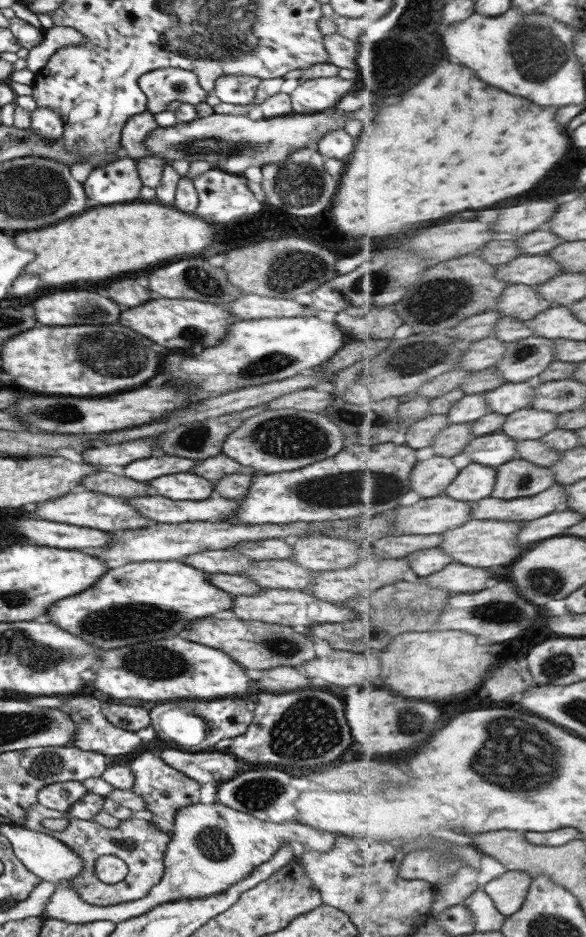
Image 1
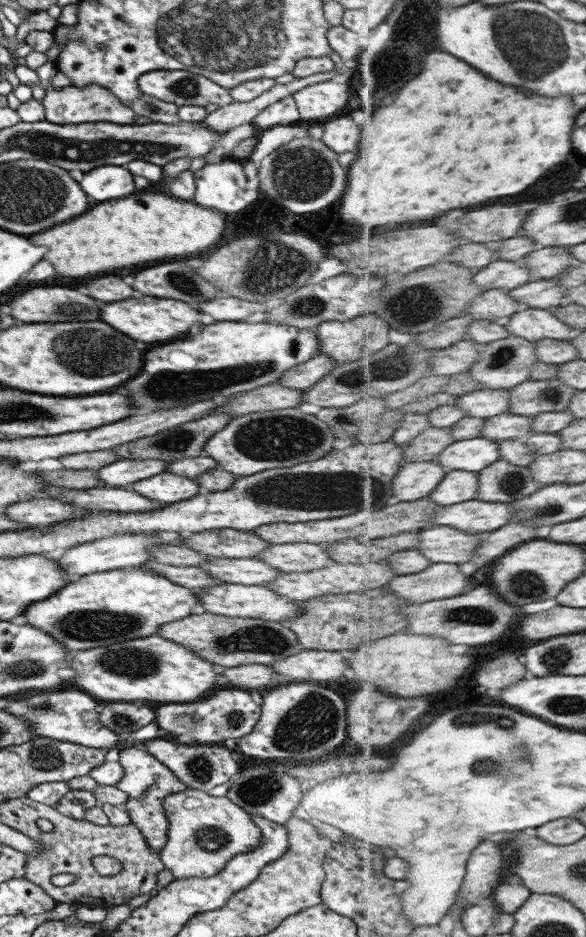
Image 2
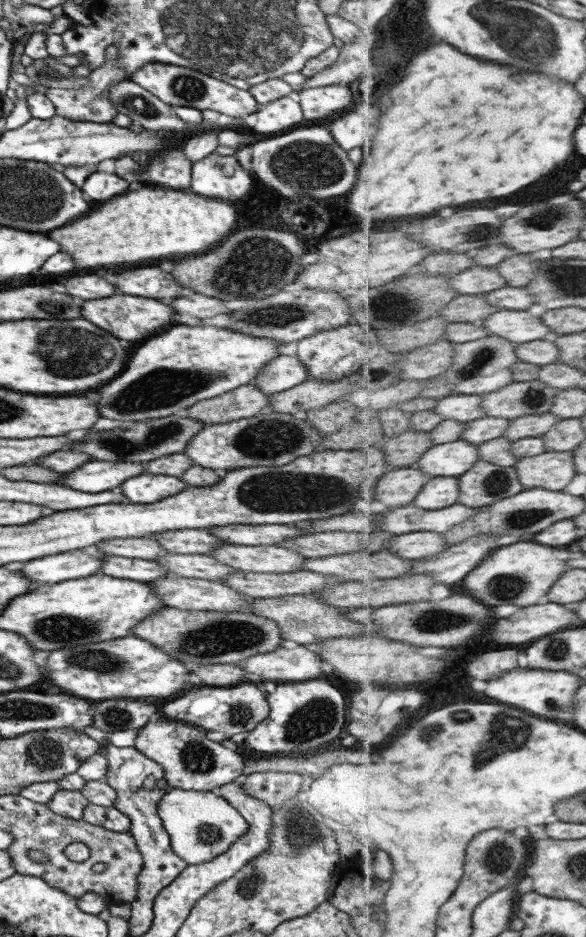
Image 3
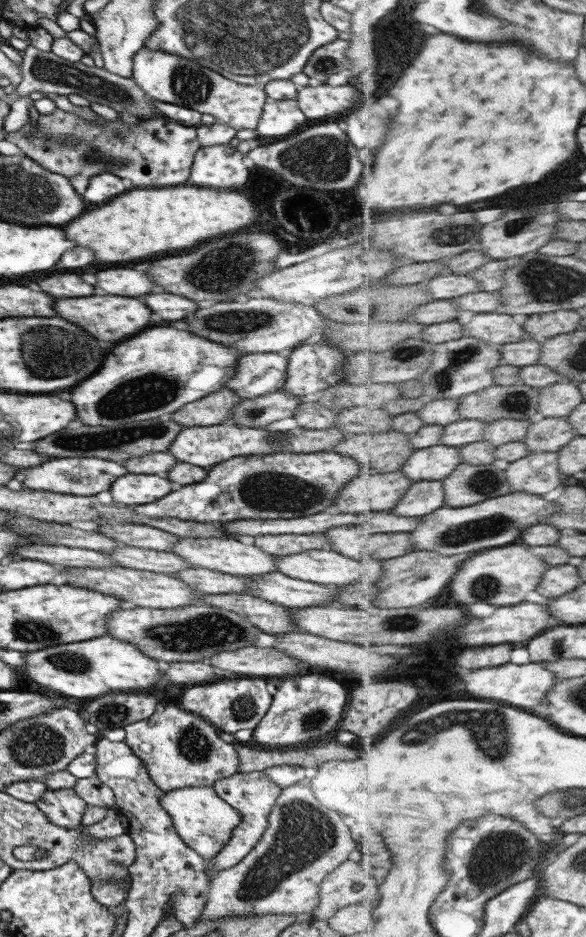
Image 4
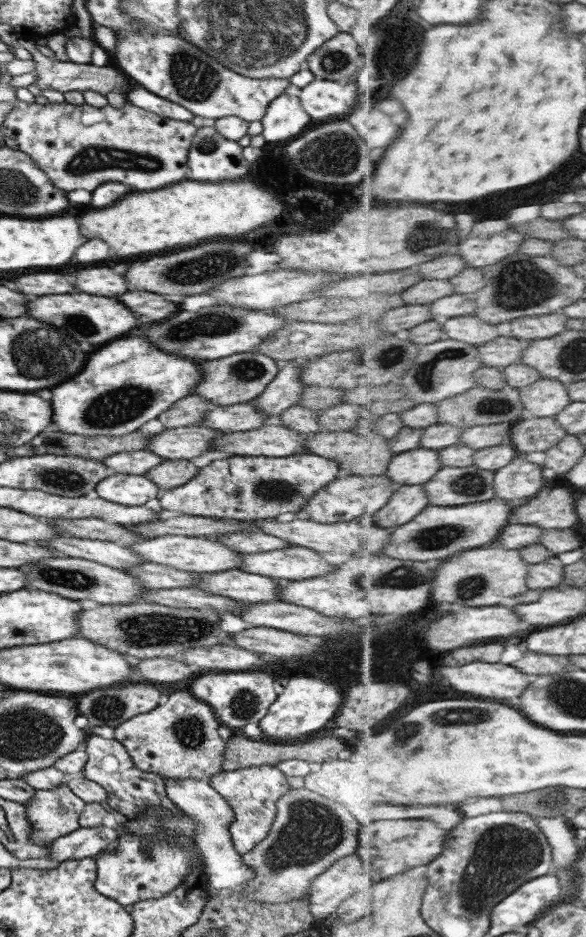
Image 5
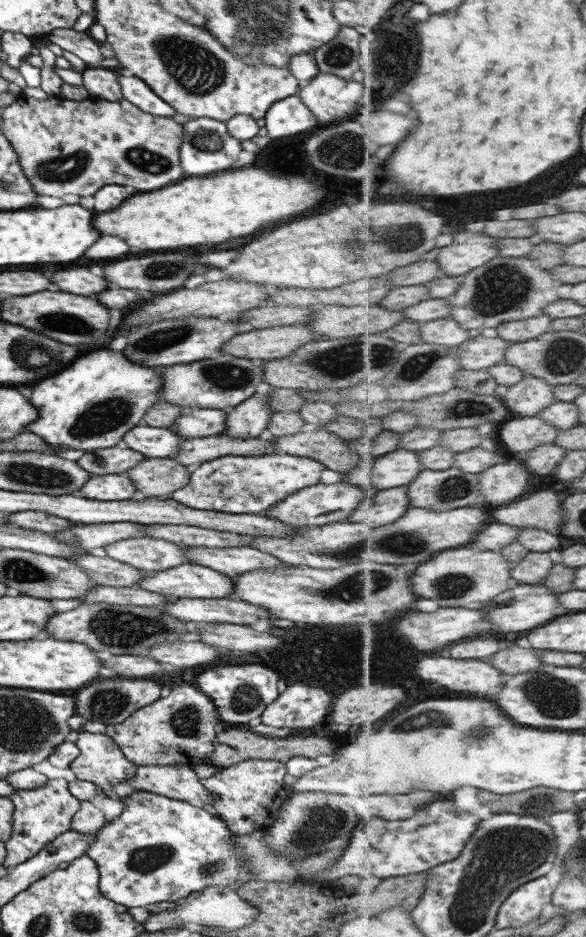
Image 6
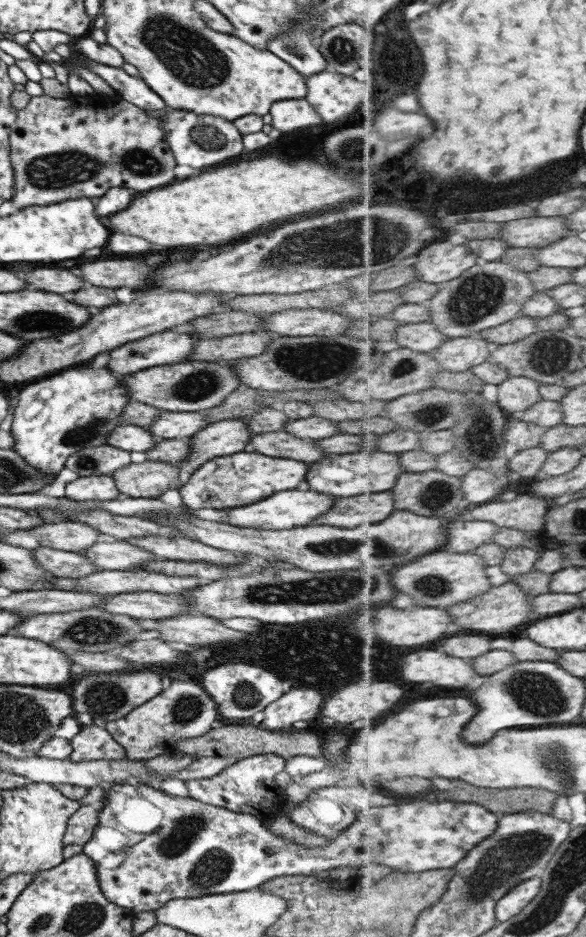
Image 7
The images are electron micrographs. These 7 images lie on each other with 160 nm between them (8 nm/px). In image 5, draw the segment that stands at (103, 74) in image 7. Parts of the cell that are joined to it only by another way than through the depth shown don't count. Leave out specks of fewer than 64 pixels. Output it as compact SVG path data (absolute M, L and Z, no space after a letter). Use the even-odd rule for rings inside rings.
M137 84L125 93L125 99L141 110L146 110L171 120L189 121L193 117L191 112L185 110L182 106L151 94L151 92L147 92L147 89Z

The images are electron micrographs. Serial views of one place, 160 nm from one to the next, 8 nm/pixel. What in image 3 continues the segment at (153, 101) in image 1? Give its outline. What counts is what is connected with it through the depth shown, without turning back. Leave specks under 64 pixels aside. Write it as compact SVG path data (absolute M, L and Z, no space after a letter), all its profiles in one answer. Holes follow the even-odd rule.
M150 62L132 72L131 81L156 96L161 102L170 104L171 107L187 107L199 111L207 108L220 112L222 117L232 116L232 118L245 118L248 121L247 116L253 117L256 107L260 106L247 88L235 88L193 68Z

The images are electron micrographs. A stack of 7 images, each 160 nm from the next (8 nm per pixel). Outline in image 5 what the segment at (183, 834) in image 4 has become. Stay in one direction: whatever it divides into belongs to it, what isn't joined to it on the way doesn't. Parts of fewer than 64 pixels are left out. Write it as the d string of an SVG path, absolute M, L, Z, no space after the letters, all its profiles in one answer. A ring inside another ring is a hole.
M164 780L164 792L169 802L178 809L187 813L195 822L197 829L193 833L193 842L200 848L202 854L202 873L205 876L208 886L212 891L228 889L240 890L245 887L248 880L256 875L251 867L242 861L240 855L231 842L229 824L233 820L232 810L227 802L215 792L207 780Z

